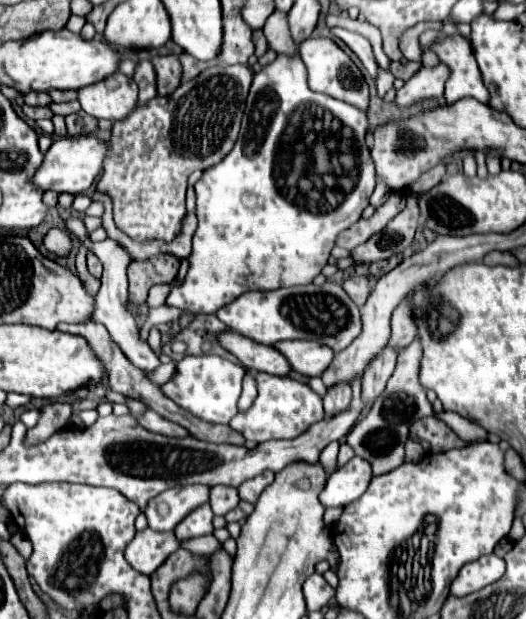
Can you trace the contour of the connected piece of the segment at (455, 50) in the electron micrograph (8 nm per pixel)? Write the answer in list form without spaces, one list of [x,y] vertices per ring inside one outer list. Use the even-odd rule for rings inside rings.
[[[448,37],[438,45],[432,45],[432,51],[438,53],[440,61],[446,63],[452,75],[446,81],[446,103],[454,103],[464,97],[474,97],[482,103],[488,103],[488,91],[482,83],[480,69],[476,65],[472,47],[462,37]]]

